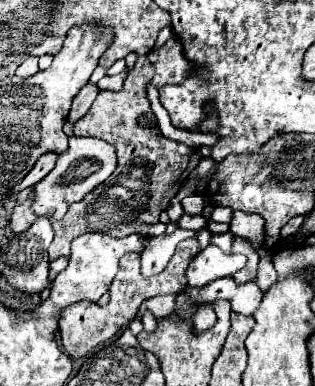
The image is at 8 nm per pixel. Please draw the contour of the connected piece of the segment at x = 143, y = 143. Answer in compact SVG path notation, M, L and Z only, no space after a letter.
M147 55L137 57L137 63L127 75L121 91L101 91L87 115L73 125L75 135L95 135L107 143L113 143L117 153L117 169L79 203L73 203L63 219L53 219L55 239L49 249L51 259L69 257L71 241L83 233L107 233L111 237L125 237L129 233L127 225L131 225L131 233L135 233L143 223L159 223L159 213L169 207L169 201L175 197L177 189L183 183L181 175L187 169L187 163L199 161L197 149L137 127L139 115L153 117L145 89L153 79L157 79L155 65L147 61Z

